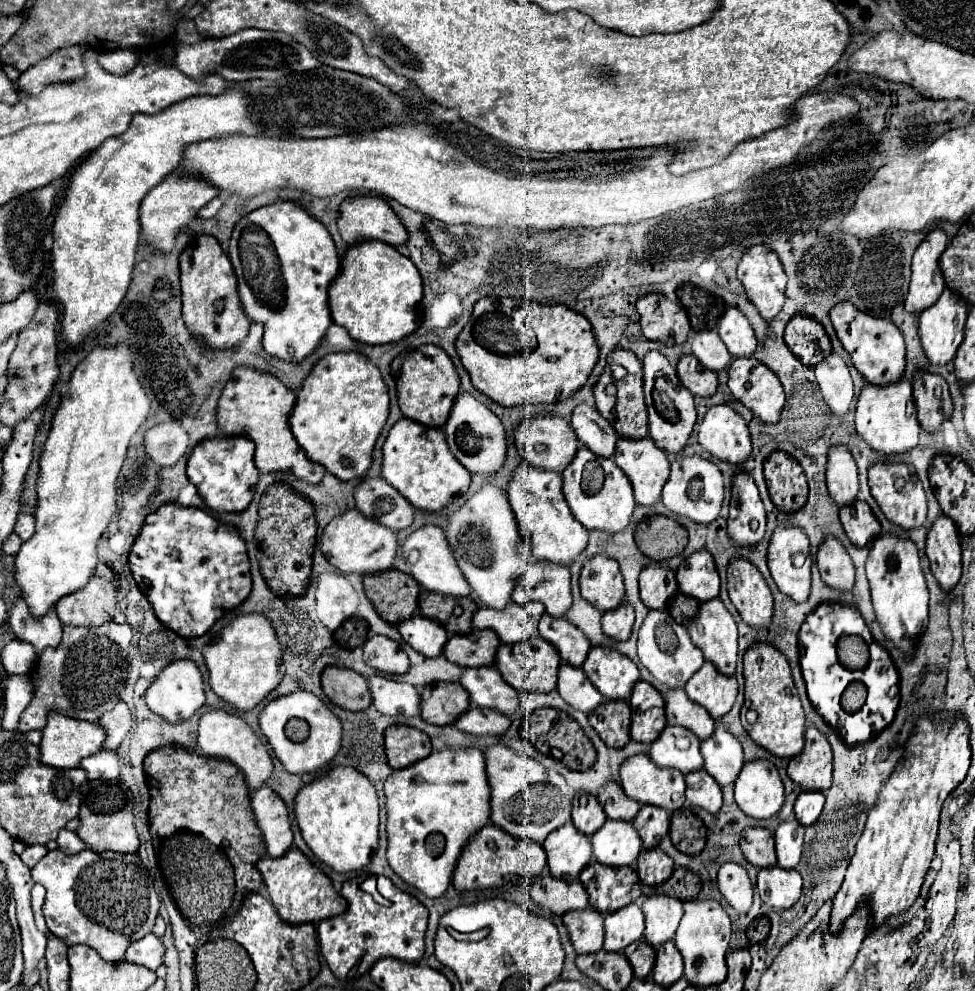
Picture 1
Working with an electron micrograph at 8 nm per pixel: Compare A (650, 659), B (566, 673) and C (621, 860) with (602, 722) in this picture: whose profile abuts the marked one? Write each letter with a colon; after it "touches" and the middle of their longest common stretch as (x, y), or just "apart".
A: apart
B: touches (597, 706)
C: apart

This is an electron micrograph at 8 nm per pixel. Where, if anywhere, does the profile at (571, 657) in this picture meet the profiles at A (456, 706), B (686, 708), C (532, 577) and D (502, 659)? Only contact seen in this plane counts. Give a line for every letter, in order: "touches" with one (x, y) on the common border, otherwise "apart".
A: apart
B: apart
C: touches (553, 616)
D: touches (553, 645)

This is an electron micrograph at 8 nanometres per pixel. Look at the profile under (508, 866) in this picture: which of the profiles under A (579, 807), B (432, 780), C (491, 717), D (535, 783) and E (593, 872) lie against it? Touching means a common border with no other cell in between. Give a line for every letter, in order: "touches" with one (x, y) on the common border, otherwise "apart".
A: apart
B: touches (462, 849)
C: apart
D: touches (512, 835)
E: apart

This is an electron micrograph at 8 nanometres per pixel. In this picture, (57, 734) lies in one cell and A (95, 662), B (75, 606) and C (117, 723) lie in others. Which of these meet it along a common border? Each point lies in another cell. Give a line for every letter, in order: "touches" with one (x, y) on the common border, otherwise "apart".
A: touches (48, 715)
B: apart
C: touches (104, 732)

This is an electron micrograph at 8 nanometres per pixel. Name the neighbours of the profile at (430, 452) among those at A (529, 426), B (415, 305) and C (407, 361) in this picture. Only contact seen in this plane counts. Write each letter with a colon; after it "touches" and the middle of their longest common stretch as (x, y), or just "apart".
A: apart
B: apart
C: touches (421, 422)

